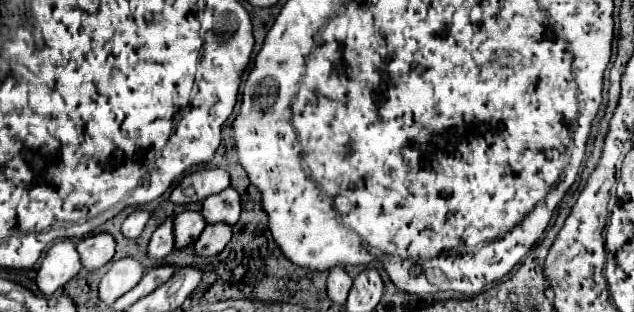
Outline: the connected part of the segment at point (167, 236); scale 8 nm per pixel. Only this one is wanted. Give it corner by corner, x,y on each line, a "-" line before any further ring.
168,219
166,223
162,223
162,225
154,231
154,235
152,235
152,239
150,239
148,247
146,247
146,253
148,253
148,257
164,259
164,257
172,251
172,247
174,247
172,219

